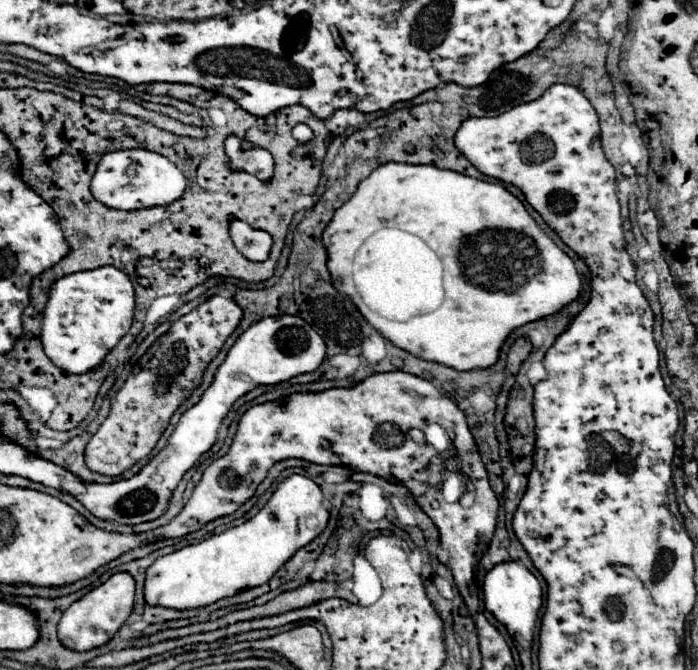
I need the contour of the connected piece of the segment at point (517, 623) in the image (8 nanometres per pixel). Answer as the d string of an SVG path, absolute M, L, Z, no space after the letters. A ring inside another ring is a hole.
M501 562L487 572L483 580L483 602L485 608L505 624L507 632L522 649L529 649L534 638L535 624L539 608L543 604L543 590L539 580L521 564L521 562Z

